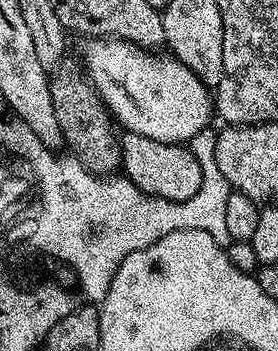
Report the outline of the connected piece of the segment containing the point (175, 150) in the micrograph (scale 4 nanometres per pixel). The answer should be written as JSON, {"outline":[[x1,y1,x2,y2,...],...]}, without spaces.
{"outline":[[122,132,119,137,121,146,121,169,124,176,142,192,150,197,162,197,168,201,186,201,199,191,201,172,197,157,184,144,172,145,147,139,143,135]]}

